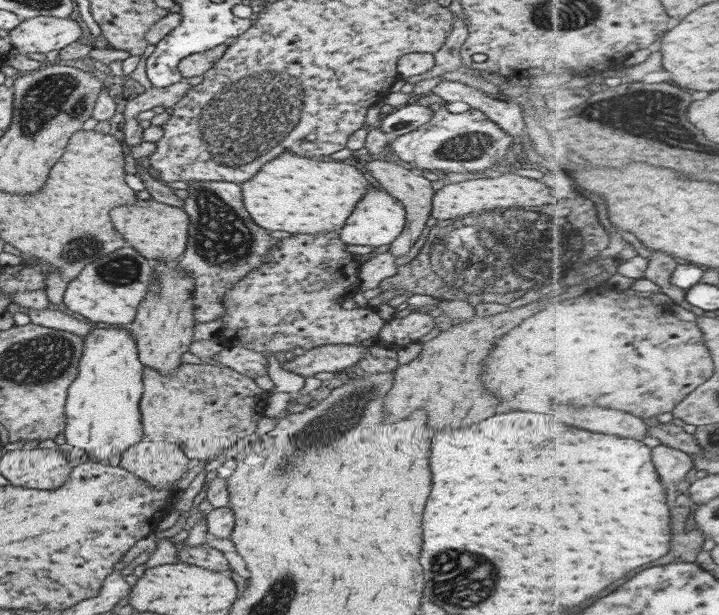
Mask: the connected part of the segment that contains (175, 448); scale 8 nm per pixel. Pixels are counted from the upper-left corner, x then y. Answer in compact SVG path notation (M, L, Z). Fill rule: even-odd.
M142 440L127 446L119 466L141 478L153 490L172 488L189 468L189 458L177 443Z

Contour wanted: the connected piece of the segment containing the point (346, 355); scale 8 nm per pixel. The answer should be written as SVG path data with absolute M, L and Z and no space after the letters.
M326 344L307 349L300 356L284 361L281 368L305 378L317 372L343 371L368 356L368 352L361 345Z

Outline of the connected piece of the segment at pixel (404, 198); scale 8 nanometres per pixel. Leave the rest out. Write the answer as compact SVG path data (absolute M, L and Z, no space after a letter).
M373 159L365 164L365 172L372 178L375 178L380 188L391 194L397 202L401 202L405 210L404 226L399 232L399 236L390 242L389 249L386 251L390 256L397 259L399 256L405 256L415 240L421 236L421 230L425 228L427 218L430 218L431 199L436 189L434 179L430 176L419 174L416 171L410 171L393 162Z

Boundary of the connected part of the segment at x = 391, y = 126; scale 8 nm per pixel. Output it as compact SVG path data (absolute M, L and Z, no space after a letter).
M415 103L410 105L404 104L390 113L380 116L380 119L374 126L381 129L386 135L394 138L419 128L431 116L433 116L433 109L429 106L421 106Z

